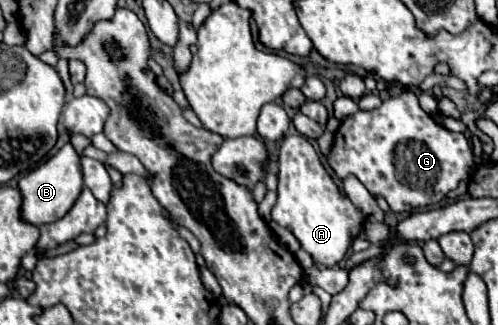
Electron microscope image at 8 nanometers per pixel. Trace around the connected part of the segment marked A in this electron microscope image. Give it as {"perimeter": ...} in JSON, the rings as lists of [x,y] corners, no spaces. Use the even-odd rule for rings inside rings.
{"perimeter":[[[284,137],[278,153],[278,165],[278,201],[272,209],[272,219],[292,231],[302,249],[308,251],[316,263],[326,267],[340,263],[362,229],[362,211],[340,193],[338,185],[320,163],[316,149],[306,137]]]}

